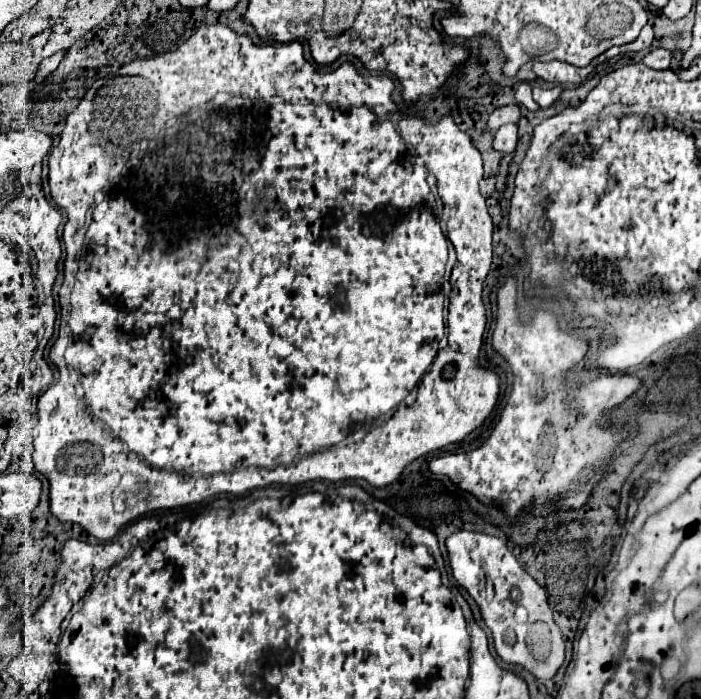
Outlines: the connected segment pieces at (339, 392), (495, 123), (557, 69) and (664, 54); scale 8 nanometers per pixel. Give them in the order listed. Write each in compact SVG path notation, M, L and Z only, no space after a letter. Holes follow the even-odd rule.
M217 23L217 25L203 25L203 27L199 27L199 29L197 29L197 31L195 31L195 33L193 33L193 35L191 35L191 37L189 37L189 39L187 39L187 41L185 41L185 43L183 43L183 45L179 45L179 47L177 47L177 49L175 49L175 51L169 51L169 53L163 53L163 55L155 55L155 57L147 57L147 59L137 59L137 65L141 65L141 67L145 67L145 75L109 75L109 77L99 77L99 79L95 79L95 81L93 81L93 85L91 85L91 87L89 87L89 91L87 91L87 93L85 93L85 97L83 97L83 99L81 99L81 103L79 103L79 105L77 105L77 109L75 109L75 111L73 111L73 113L69 113L69 115L67 115L67 123L65 123L65 129L63 129L63 135L61 135L61 141L59 141L59 145L57 145L57 147L55 147L55 149L51 149L51 155L49 155L49 175L47 175L47 181L49 181L49 189L51 189L51 199L53 199L53 201L55 201L55 203L57 203L57 205L59 205L59 207L61 207L61 209L65 209L65 211L67 211L67 223L65 223L65 227L63 227L63 233L62 233L62 240L63 240L63 245L64 245L64 248L65 248L65 281L63 281L63 287L61 287L61 291L59 291L59 297L61 297L61 299L69 299L69 293L71 293L71 291L72 291L72 288L73 288L73 293L71 293L71 315L69 315L69 327L71 327L71 341L73 341L73 343L71 343L71 345L69 345L69 347L65 347L65 349L63 349L63 357L61 357L61 359L59 359L59 361L55 361L55 363L57 363L57 369L59 369L59 379L57 379L57 383L53 383L53 385L51 385L51 387L49 387L49 389L47 389L47 391L45 391L45 393L43 393L43 395L41 395L41 399L39 399L39 421L37 421L37 425L35 425L35 429L33 429L33 439L35 439L35 453L33 453L33 463L35 463L35 471L39 471L39 473L43 473L43 475L45 475L45 477L47 477L47 479L49 479L49 485L51 485L51 493L49 493L49 497L51 497L51 513L53 513L53 517L57 517L57 519L59 519L59 521L69 521L69 523L77 523L77 525L81 525L81 527L83 527L83 529L85 529L85 531L87 531L87 533L89 533L89 535L93 535L93 537L97 537L97 539L101 539L101 541L111 541L111 539L113 539L113 537L115 537L115 535L117 535L117 533L119 533L119 529L121 529L121 527L125 527L125 525L127 525L127 523L131 523L131 521L135 521L135 519L137 519L137 517L141 517L141 515L145 515L145 513L149 513L149 511L159 511L159 509L173 509L173 507L181 507L181 505L189 505L189 504L192 504L192 503L199 503L199 501L203 501L203 499L208 499L208 498L210 498L210 497L213 497L213 496L217 496L217 495L225 495L225 494L233 494L233 495L235 495L235 496L243 496L243 495L246 495L246 494L247 494L247 493L249 493L249 492L251 492L251 491L252 491L252 490L254 490L254 489L257 489L257 488L260 488L260 487L267 487L267 486L271 486L271 485L273 485L273 484L281 484L281 485L282 485L282 484L289 484L289 485L299 485L299 484L304 484L304 483L308 483L308 482L314 482L314 481L318 481L318 480L320 480L320 481L322 481L322 480L324 480L324 481L325 481L325 482L329 482L329 483L337 483L337 481L347 481L347 479L365 479L365 481L369 481L369 483L371 483L371 485L375 485L375 487L385 487L385 485L389 485L389 483L393 483L393 481L395 481L395 479L397 479L397 477L399 477L399 475L401 475L401 471L403 471L403 467L405 467L405 465L409 465L409 463L411 463L411 461L415 461L415 459L417 459L417 457L421 457L421 455L427 455L427 453L429 453L429 451L435 451L435 449L441 449L441 447L445 447L445 445L449 445L449 443L457 443L457 441L461 441L461 439L463 439L463 437L467 437L467 435L469 435L469 433L471 433L471 431L473 431L473 429L475 429L475 427L479 427L479 425L481 425L481 423L483 423L483 421L485 421L485 417L487 417L487 415L490 415L490 414L491 414L491 413L492 413L492 412L493 412L493 410L494 410L494 407L495 407L495 401L497 401L497 393L499 393L499 379L497 379L497 375L495 375L495 373L493 373L493 371L483 371L483 369L479 369L479 351L481 351L481 343L483 343L483 333L485 333L485 323L487 323L487 317L485 317L485 307L483 307L483 301L481 301L481 289L483 289L483 281L485 281L485 277L487 277L487 273L489 273L489 269L491 269L491 266L492 266L492 260L493 260L493 247L492 247L492 235L493 235L493 221L492 221L492 218L491 218L491 217L489 217L489 213L487 213L487 205L485 205L485 199L483 199L483 197L481 197L481 193L479 193L479 181L481 181L481 177L483 177L483 161L481 161L481 153L479 153L479 151L477 151L477 149L475 149L475 145L473 145L473 143L471 143L471 139L469 139L469 135L465 135L465 133L463 133L463 131L461 131L461 129L459 129L459 127L457 127L457 125L455 125L455 123L453 123L453 119L451 119L451 117L449 117L449 115L447 115L447 117L443 117L443 119L439 119L439 121L437 121L437 123L427 123L427 121L423 121L423 119L421 119L421 117L417 117L417 115L403 115L403 113L399 113L399 111L397 111L397 107L395 107L395 103L393 103L393 101L391 101L391 91L393 91L393 81L391 81L391 79L389 79L389 77L387 77L387 75L361 75L361 73L357 73L357 69L355 69L355 67L353 67L353 65L351 65L351 63L343 63L343 65L341 65L341 67L339 67L339 69L335 69L335 71L329 71L329 73L317 73L317 69L315 69L315 67L313 67L313 65L309 65L309 63L307 63L307 61L305 61L305 59L303 59L303 45L301 45L301 43L297 43L297 41L293 41L293 43L283 43L283 45L277 45L277 47L271 47L271 45L259 45L259 47L257 47L257 45L251 45L251 39L249 39L249 37L245 37L245 35L237 35L237 33L233 33L233 31L231 31L231 29L229 29L229 27L225 27L225 25L221 25L221 23ZM264 99L275 99L275 105L269 105L269 103L265 103L265 100L264 100ZM171 117L179 117L179 121L177 121L177 127L171 127L171 129L169 129L169 131L161 131L161 127L163 127L163 125L165 125L165 123L167 123L167 121L169 121L169 119L171 119ZM223 119L225 119L225 123L227 123L227 133L225 133L225 135L211 135L211 131L213 131L213 129L215 129L215 131L213 131L213 133L217 133L217 131L219 131L219 129L217 129L217 127L219 127L219 125L221 125L221 123L219 123L219 121L223 121ZM151 131L155 131L155 135L157 135L157 137L155 137L155 139L151 139L151 141L145 141L145 139L143 139L143 141L141 141L141 143L139 143L139 145L137 145L137 147L135 147L135 149L133 149L133 147L131 147L131 135L149 135L149 133L151 133ZM411 145L413 145L413 147L415 147L415 153L417 153L417 157L419 157L419 159L421 159L421 163L423 163L423 165L425 165L425 167L427 167L427 169L425 169L425 167L423 167L423 165L421 165L421 163L417 163L417 161L415 161L415 153L413 153L413 147L411 147ZM427 171L429 171L429 173L431 173L431 175L435 175L435 179L437 179L437 191L439 191L439 199L441 199L441 217L443 217L443 219L445 219L445 221L447 221L447 237L449 237L449 241L451 241L451 244L452 244L452 245L453 245L453 247L455 247L455 253L457 253L457 263L455 263L455 267L453 267L453 273L451 273L451 295L449 295L449 313L447 313L447 327L449 327L449 343L447 343L447 347L443 347L443 349L441 349L441 351L439 351L439 355L437 355L437 349L439 349L439 341L441 341L441 339L443 339L443 329L445 329L445 321L443 321L443 301L445 301L445 295L443 295L443 287L441 287L441 285L443 285L443 273L445 273L445 263L447 263L447 237L445 237L445 235L443 235L443 231L441 231L441 225L439 225L439 215L437 215L437 209L435 209L435 201L433 201L433 193L431 193L431 191L429 191L429 185L427 185L427 181L425 181L425 179L427 179ZM97 193L101 193L101 197L99 197L99 199L97 199L97 201L99 201L99 203L97 203L97 201L95 201L95 195L97 195ZM91 207L93 207L93 213L91 213L91 217L93 217L93 221L91 221L91 225L89 225L89 227L87 227L87 215L89 215L89 209L91 209ZM419 379L421 379L421 385L419 385L419 391L417 391L417 399L415 399L415 403L413 403L413 405L411 405L411 407L404 407L404 406L403 406L403 405L402 405L402 406L401 406L401 403L403 403L403 399L405 399L405 397L407 397L407 395L409 395L409 393L411 393L411 391L413 391L413 387L415 387L415 385L417 385L417 383L419 383Z
M505 105L505 107L499 107L491 113L487 125L491 131L497 131L501 125L507 125L507 123L517 123L521 119L521 111L519 111L519 105Z
M563 61L533 63L533 71L543 81L575 83L575 85L581 85L587 79L587 75L589 75L589 67L575 67L575 65L567 65Z
M651 49L645 57L643 57L643 63L647 67L653 67L653 69L667 69L669 67L669 61L671 61L671 53L667 49Z

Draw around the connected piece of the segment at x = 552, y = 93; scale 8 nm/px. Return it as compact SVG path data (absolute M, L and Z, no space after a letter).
M533 87L533 99L545 109L545 107L551 107L557 99L559 99L559 95L561 95L561 91L563 91L563 87Z

